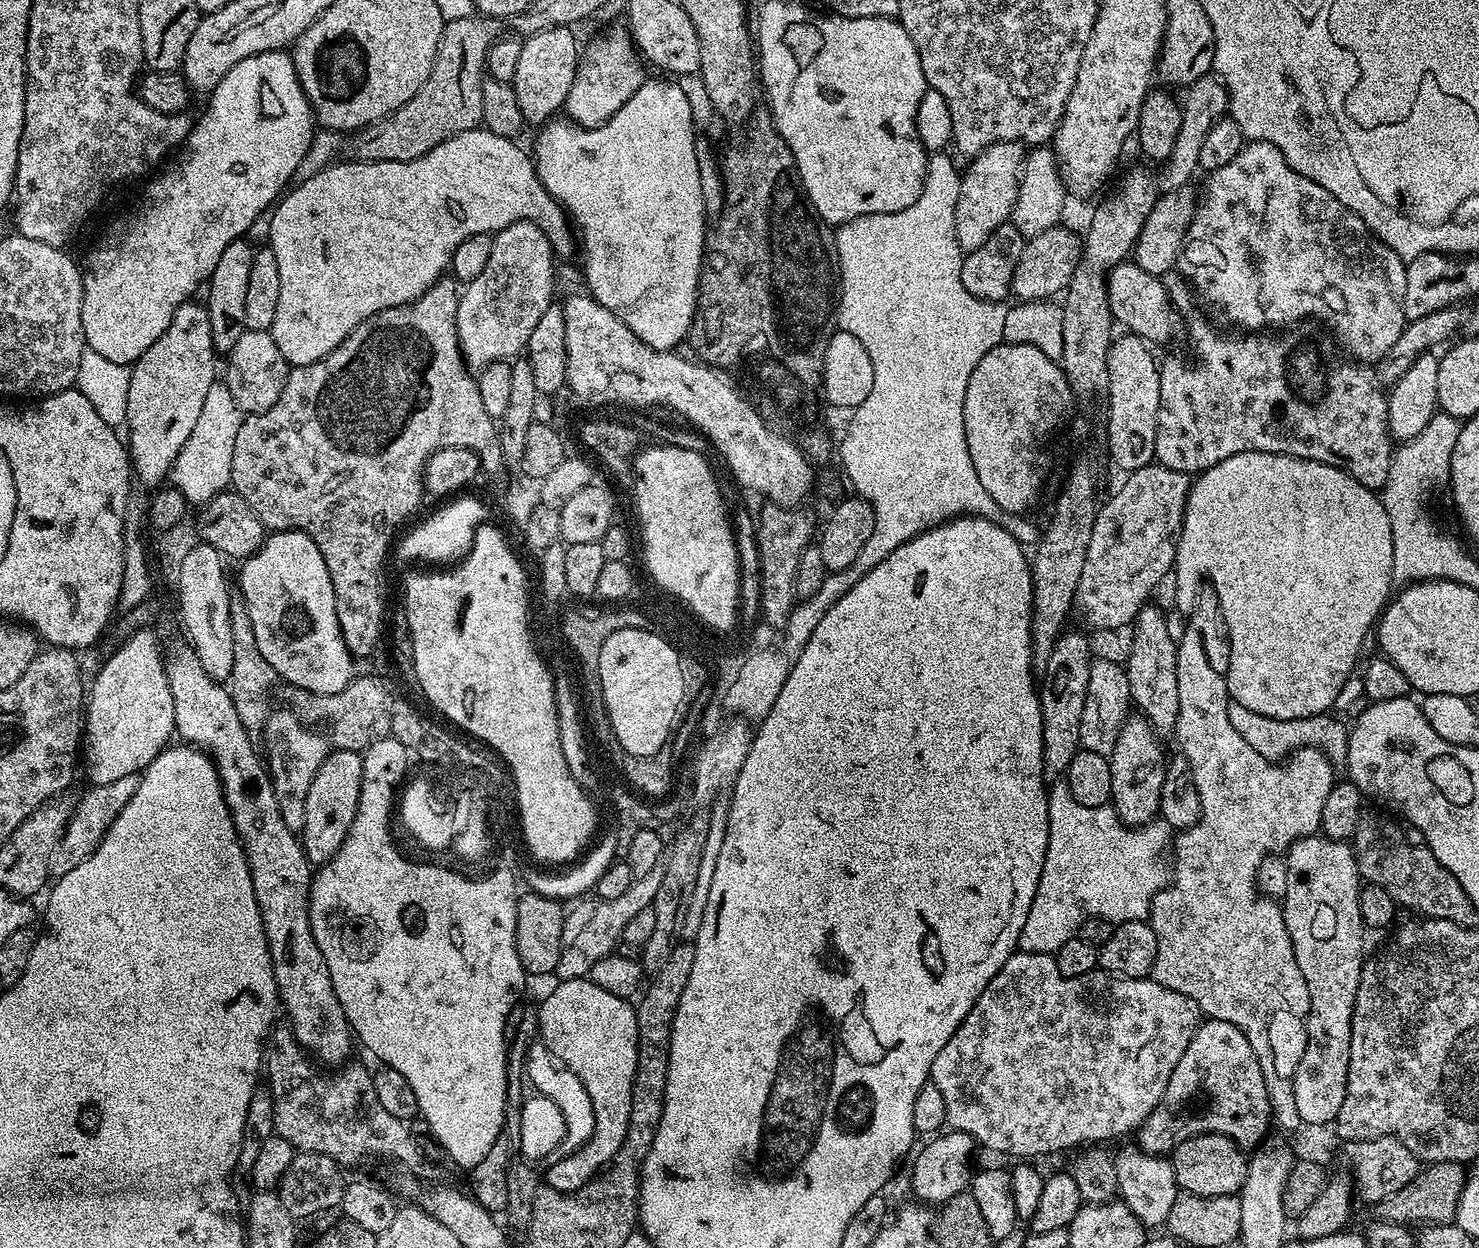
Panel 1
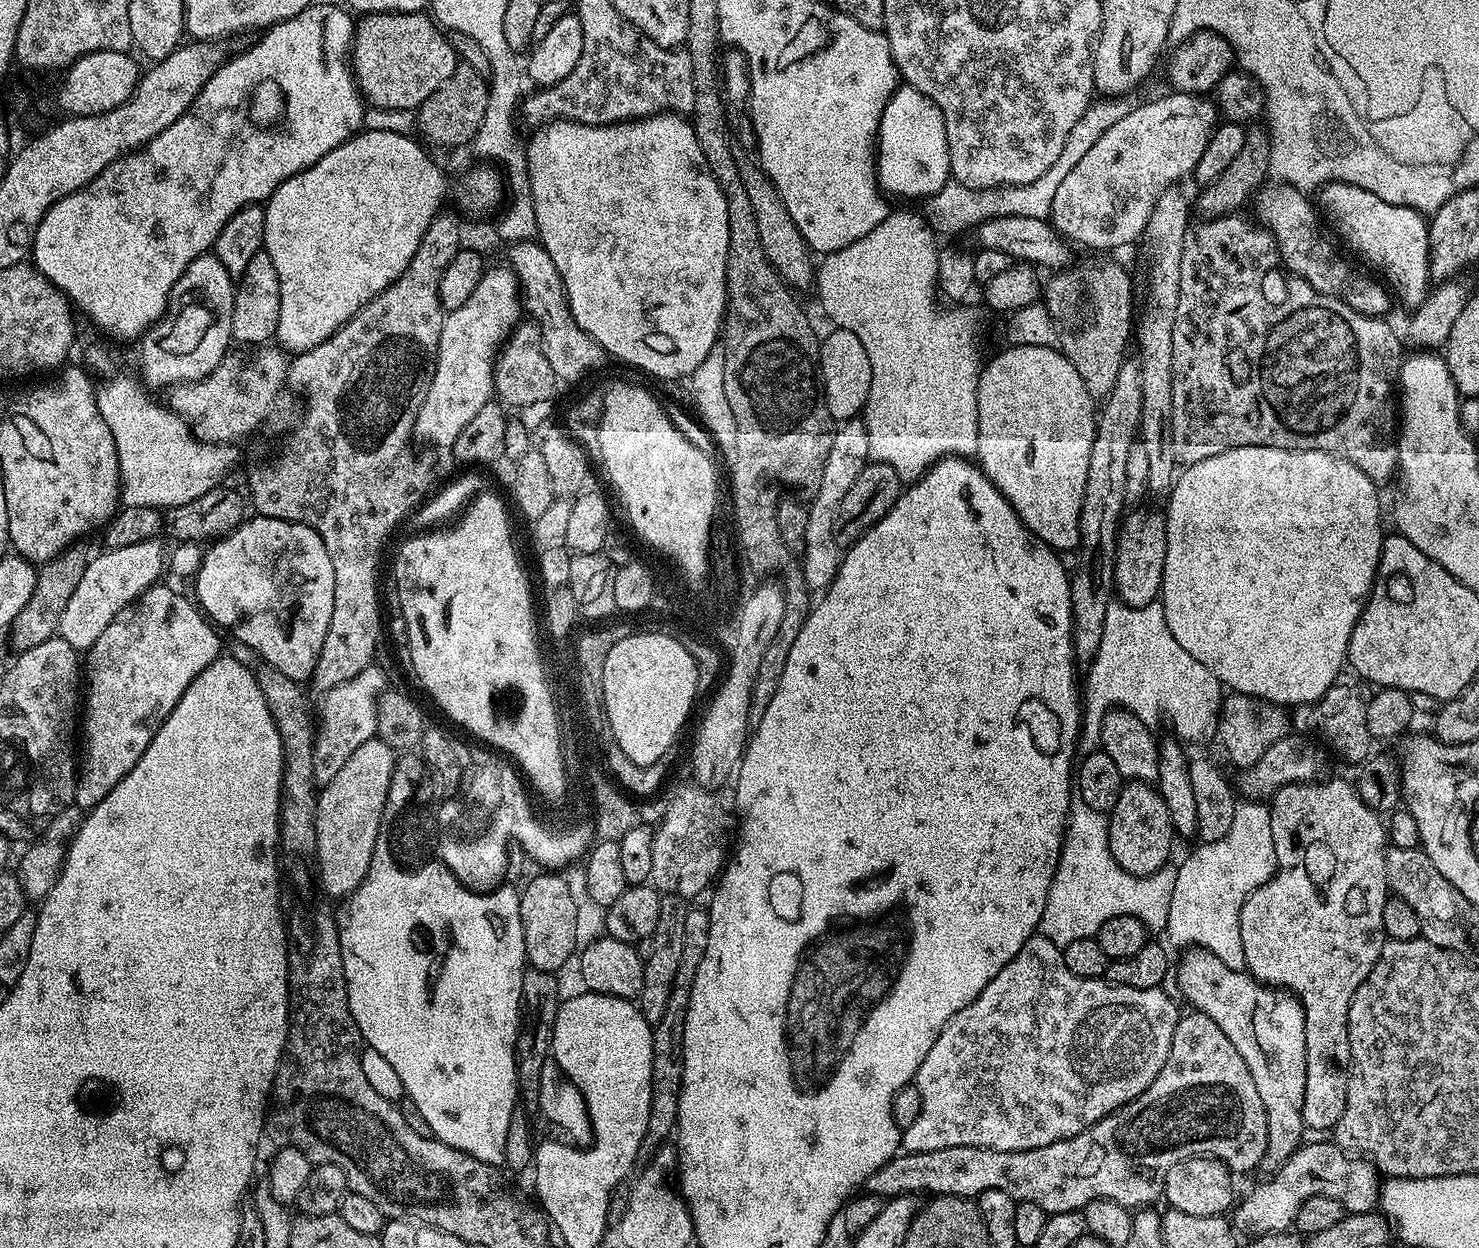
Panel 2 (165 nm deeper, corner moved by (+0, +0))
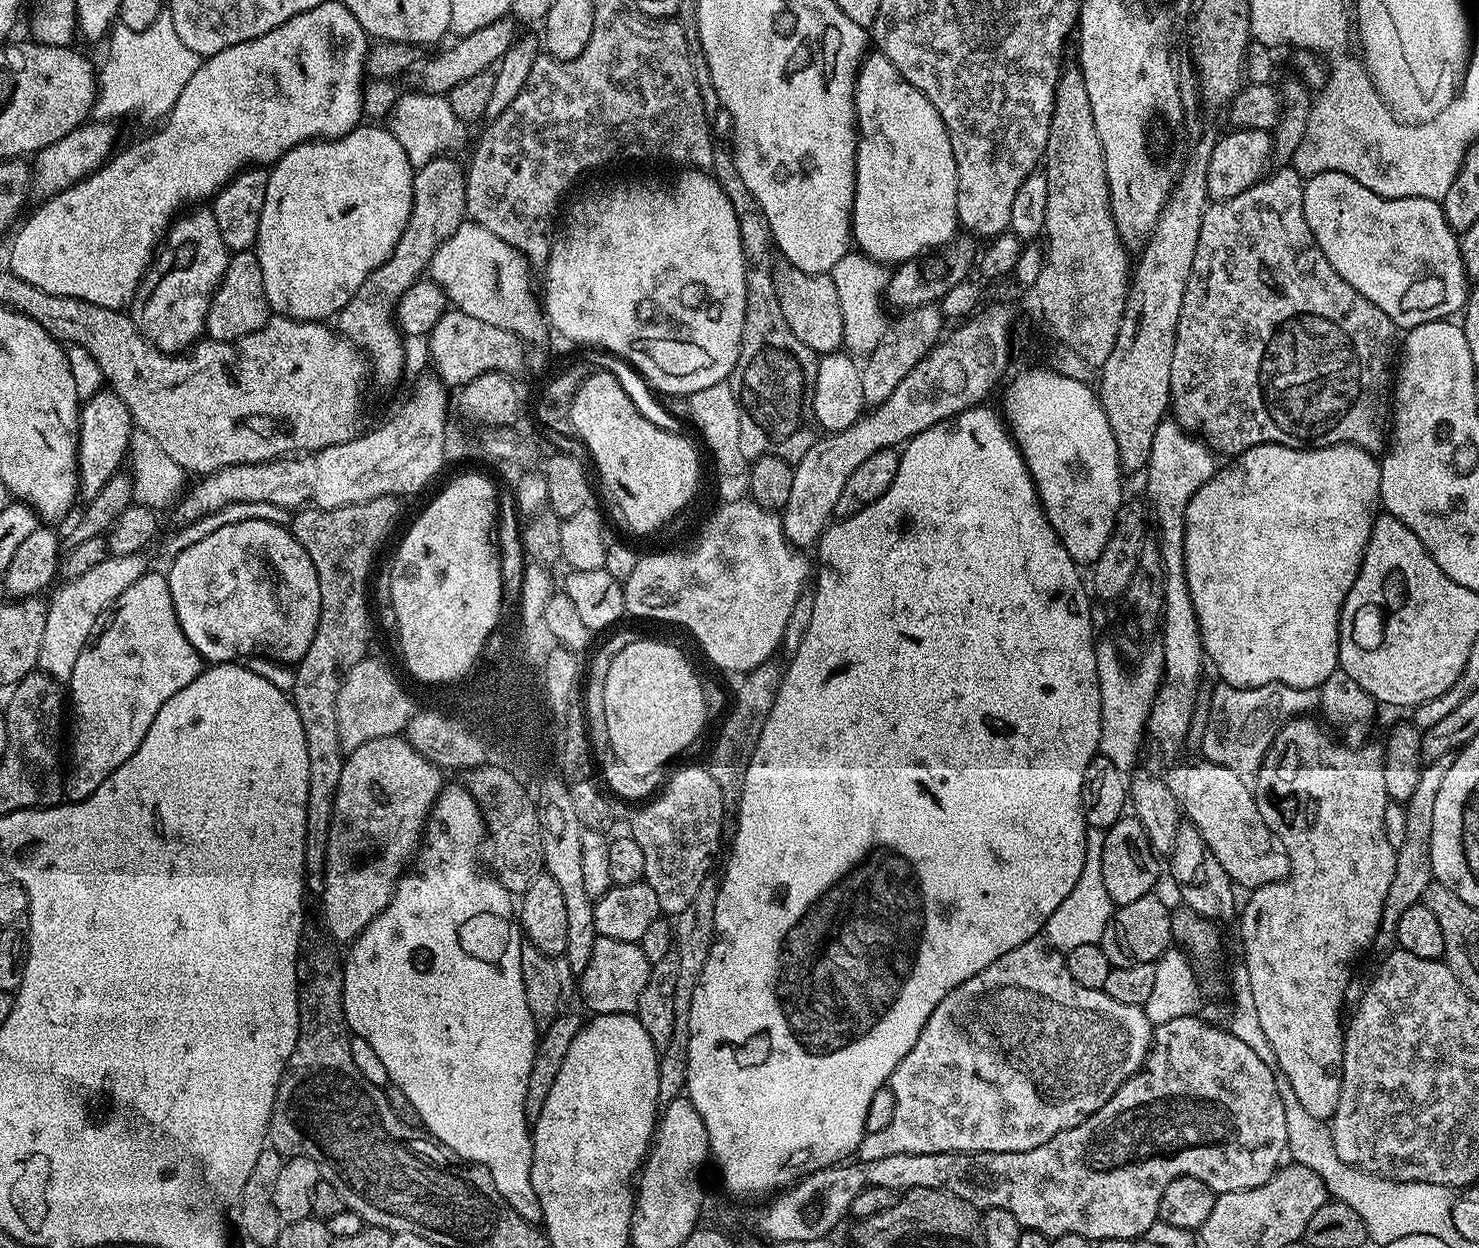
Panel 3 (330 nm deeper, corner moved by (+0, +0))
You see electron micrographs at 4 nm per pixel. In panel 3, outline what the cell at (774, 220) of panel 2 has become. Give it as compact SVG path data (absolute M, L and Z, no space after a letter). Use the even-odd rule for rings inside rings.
M780 262L773 267L772 281L778 306L782 306L782 318L798 342L817 354L832 352L843 345L842 306L838 306L838 286L834 286L829 273L806 274L798 266Z

